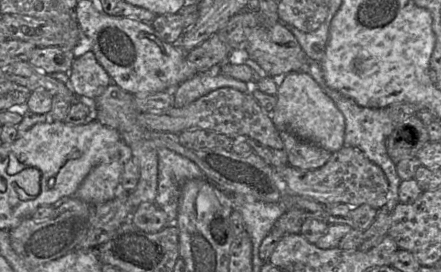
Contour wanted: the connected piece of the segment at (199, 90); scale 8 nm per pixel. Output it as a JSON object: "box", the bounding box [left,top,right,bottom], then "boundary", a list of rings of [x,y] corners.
{"box":[172,73,252,107],"boundary":[[[199,73],[180,83],[172,90],[173,106],[184,107],[198,98],[222,87],[231,87],[241,92],[250,92],[252,86],[223,74]]]}

